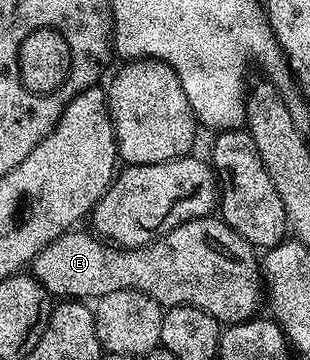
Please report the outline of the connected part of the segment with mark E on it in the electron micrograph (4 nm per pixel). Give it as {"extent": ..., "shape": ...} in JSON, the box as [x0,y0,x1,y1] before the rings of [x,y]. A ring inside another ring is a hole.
{"extent":[31,215,262,326],"shape":[[[219,215],[182,222],[143,248],[109,246],[80,231],[62,233],[32,259],[31,275],[53,297],[99,298],[114,290],[134,290],[146,293],[165,309],[191,304],[224,326],[251,320],[260,304],[262,308],[262,268],[257,253]]]}

